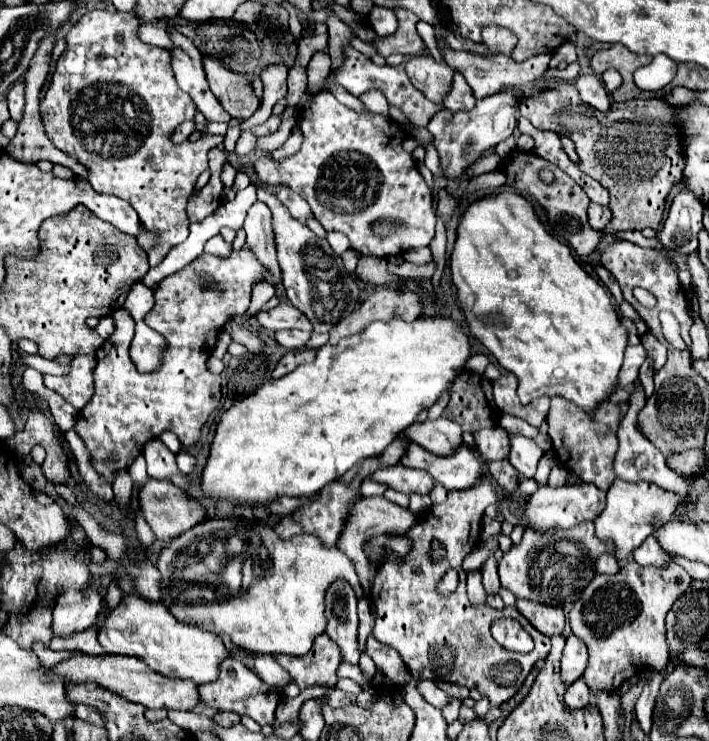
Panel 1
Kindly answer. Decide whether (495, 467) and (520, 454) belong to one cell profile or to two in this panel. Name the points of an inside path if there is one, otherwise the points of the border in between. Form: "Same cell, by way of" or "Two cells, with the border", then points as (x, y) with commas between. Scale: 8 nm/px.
Two cells, with the border (507, 459), (509, 460), (509, 463), (514, 468), (516, 468), (517, 475), (519, 475), (520, 478)

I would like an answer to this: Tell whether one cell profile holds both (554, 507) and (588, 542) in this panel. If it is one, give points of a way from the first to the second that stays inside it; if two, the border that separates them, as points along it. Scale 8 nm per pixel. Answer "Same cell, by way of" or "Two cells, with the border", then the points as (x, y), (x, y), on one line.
Two cells, with the border (525, 525), (533, 525), (537, 529), (570, 529), (576, 527), (577, 525), (580, 525), (581, 523), (593, 521)

